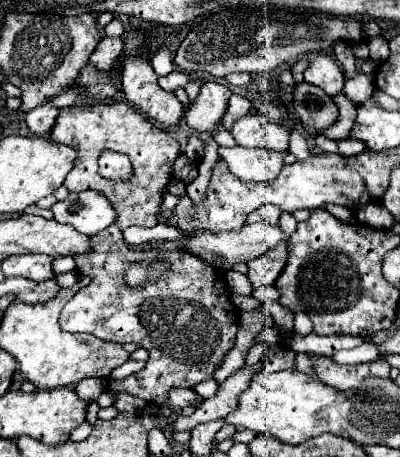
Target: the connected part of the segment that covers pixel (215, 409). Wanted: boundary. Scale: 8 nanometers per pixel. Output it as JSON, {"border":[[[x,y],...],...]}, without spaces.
{"border":[[[242,367],[240,371],[230,375],[226,381],[222,381],[218,385],[218,391],[210,399],[206,399],[190,417],[178,415],[178,419],[172,423],[172,429],[184,431],[184,429],[196,427],[200,423],[208,423],[208,421],[222,419],[222,417],[230,415],[238,405],[238,395],[250,385],[252,373],[254,371],[250,371],[248,367]]]}

